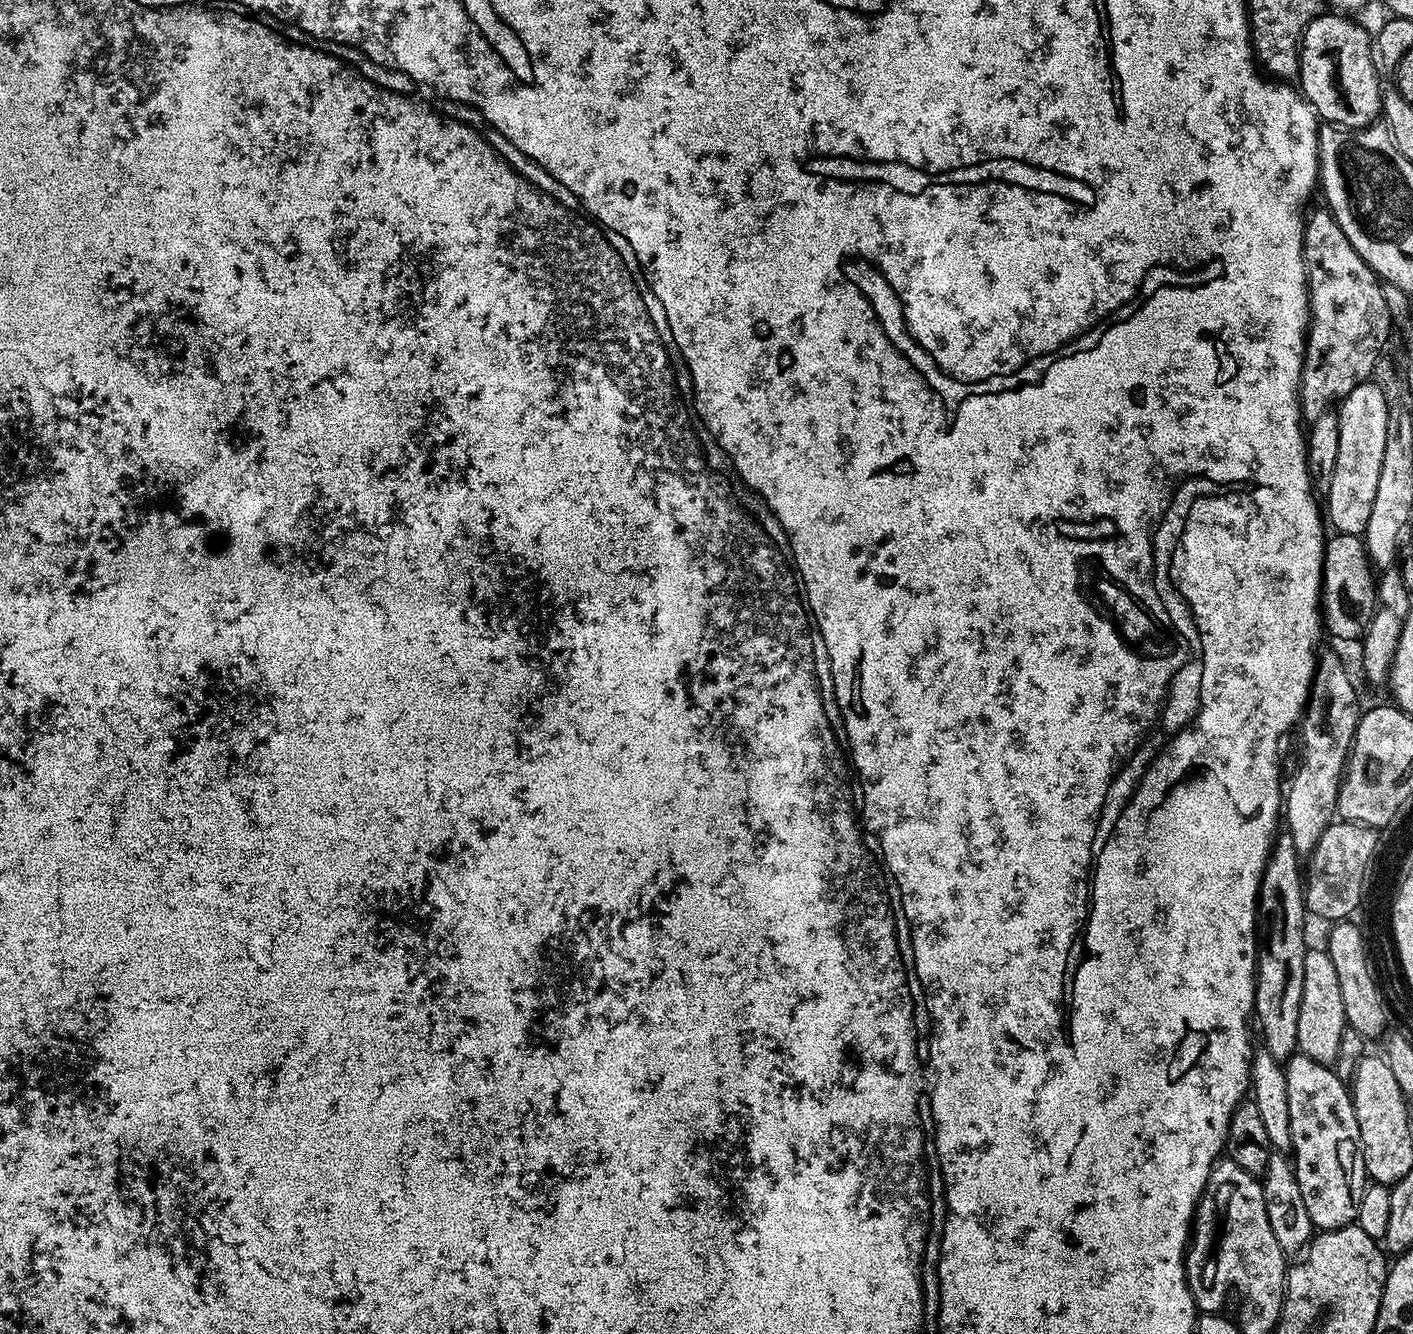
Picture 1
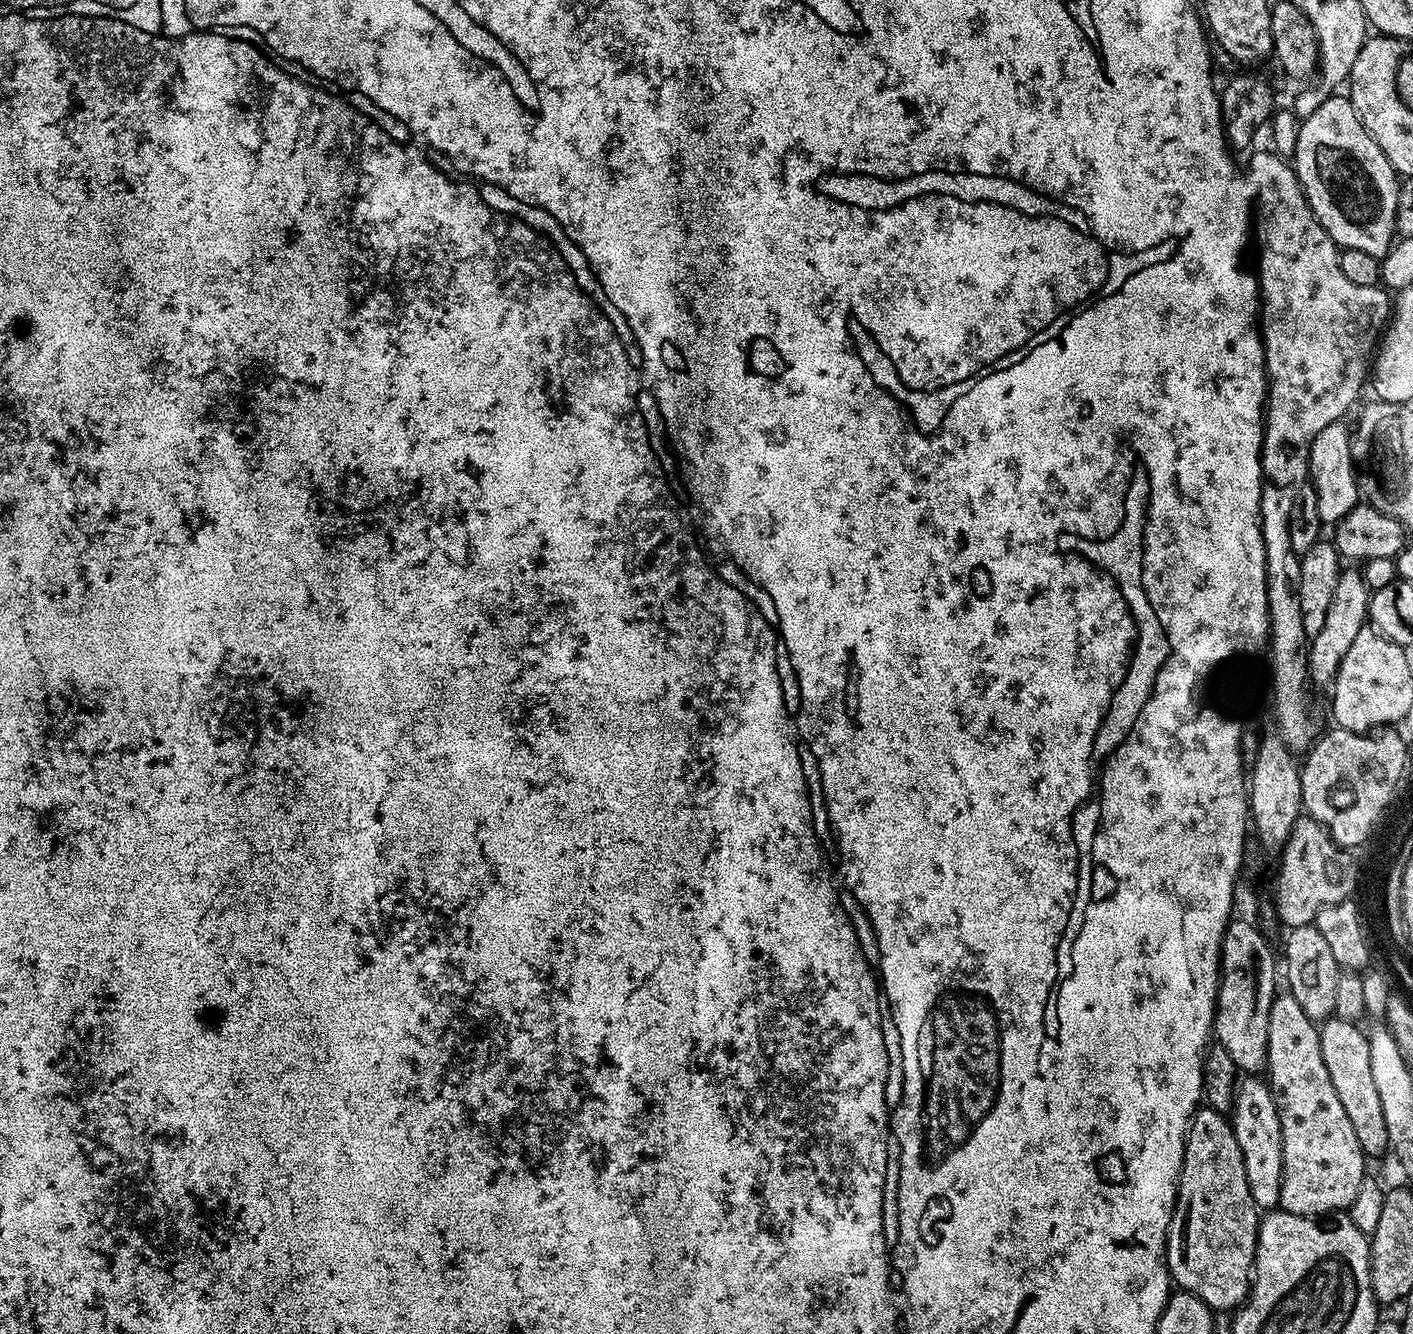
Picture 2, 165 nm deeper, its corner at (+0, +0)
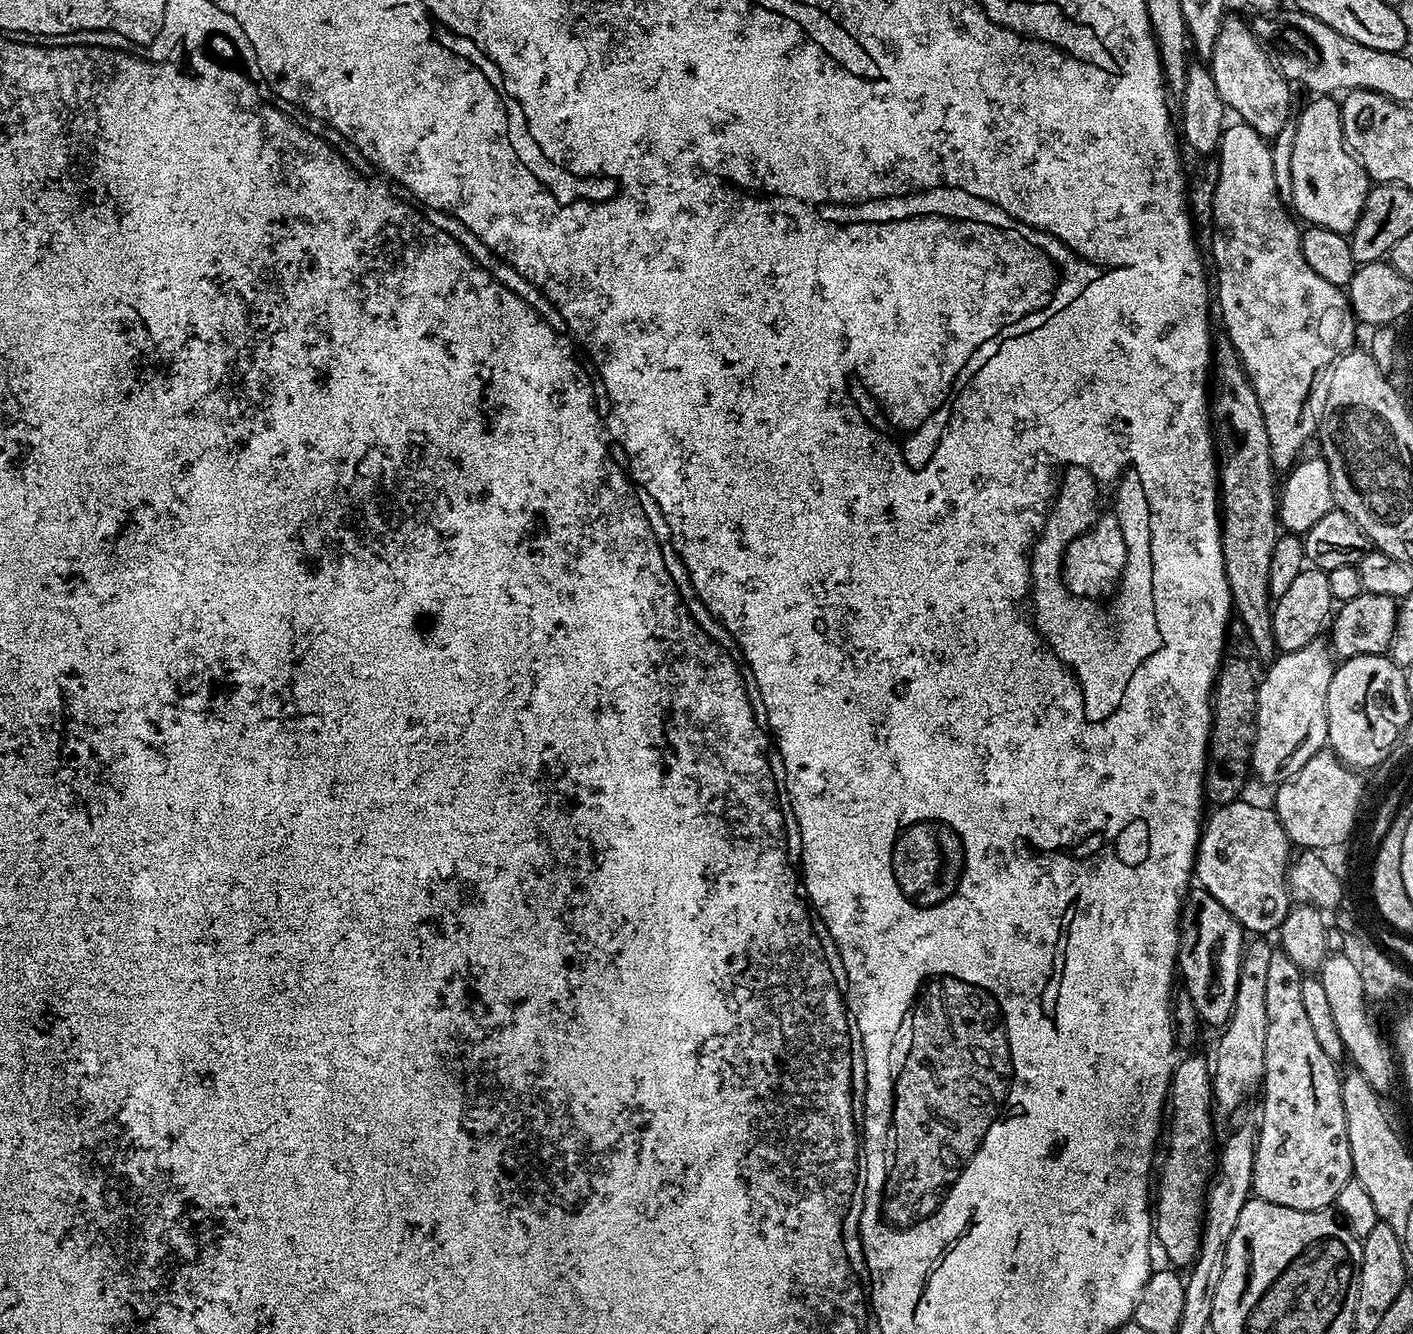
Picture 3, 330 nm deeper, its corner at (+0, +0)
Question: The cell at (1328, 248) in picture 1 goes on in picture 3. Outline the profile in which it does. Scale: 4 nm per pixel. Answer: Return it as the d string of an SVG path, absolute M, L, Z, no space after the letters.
M1229 123L1223 129L1218 149L1220 173L1218 190L1214 190L1210 225L1212 256L1216 259L1214 296L1220 299L1223 331L1240 355L1240 365L1254 386L1254 394L1258 394L1262 422L1266 422L1266 438L1270 438L1273 469L1288 470L1301 459L1303 447L1318 432L1320 413L1315 407L1312 409L1308 401L1316 384L1316 375L1323 368L1324 371L1331 369L1344 353L1353 351L1358 321L1345 289L1326 282L1326 278L1318 278L1310 262L1306 262L1306 254L1302 254L1301 225L1278 198L1269 141L1259 136L1249 124L1235 123Z

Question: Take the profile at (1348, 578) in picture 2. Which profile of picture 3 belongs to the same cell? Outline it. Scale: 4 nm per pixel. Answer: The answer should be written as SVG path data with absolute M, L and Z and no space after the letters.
M1317 638L1302 646L1302 650L1280 652L1271 661L1273 664L1268 673L1259 677L1256 685L1256 737L1250 772L1264 784L1283 784L1296 776L1314 754L1325 751L1328 742L1326 702L1334 671L1334 653L1322 641Z

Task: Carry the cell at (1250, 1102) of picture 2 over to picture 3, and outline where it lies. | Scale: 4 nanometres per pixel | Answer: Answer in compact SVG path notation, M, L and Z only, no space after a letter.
M1263 937L1247 941L1241 962L1239 982L1233 1012L1226 1022L1212 1060L1213 1101L1230 1110L1240 1105L1252 1089L1263 1083L1266 1050L1266 983L1267 963L1274 951Z

